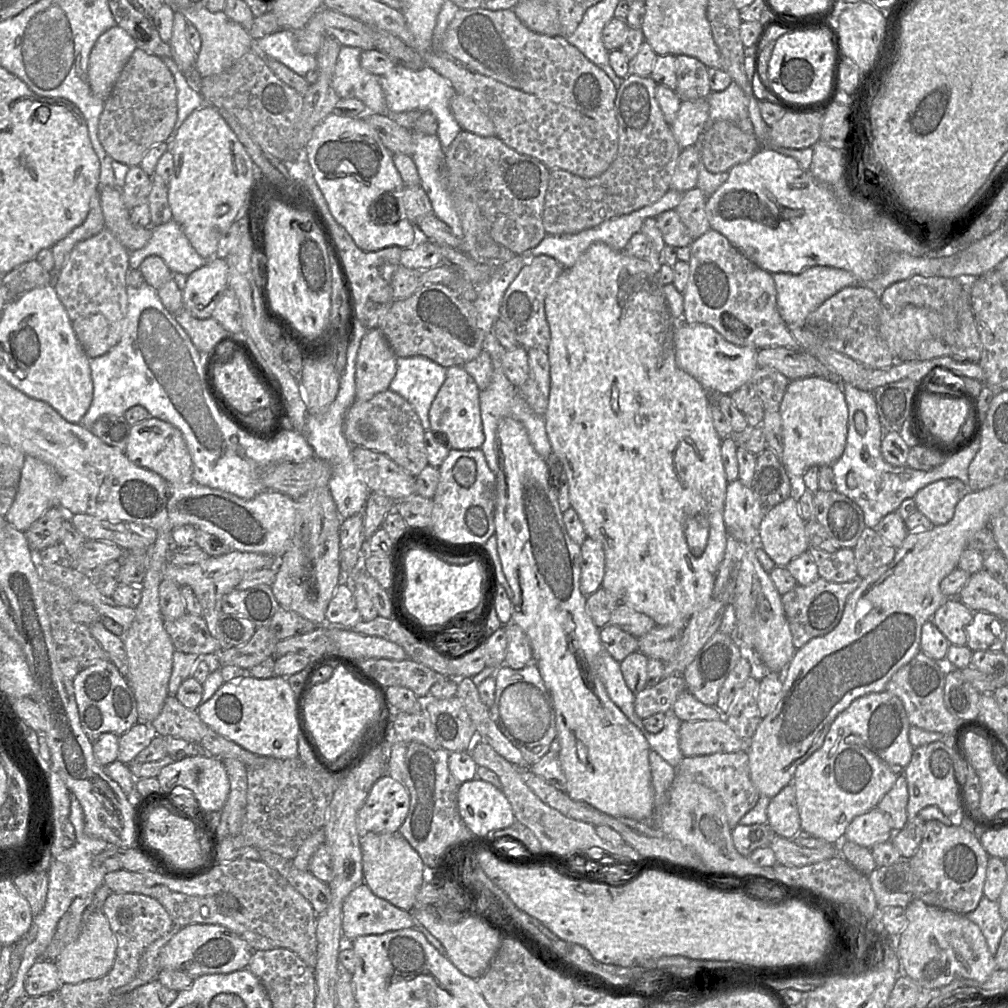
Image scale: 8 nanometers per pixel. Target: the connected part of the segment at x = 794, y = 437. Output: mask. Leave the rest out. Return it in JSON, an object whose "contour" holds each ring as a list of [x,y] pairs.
{"contour":[[[816,376],[791,380],[780,404],[784,449],[782,463],[795,481],[811,466],[830,466],[843,454],[848,431],[848,407],[837,378]]]}

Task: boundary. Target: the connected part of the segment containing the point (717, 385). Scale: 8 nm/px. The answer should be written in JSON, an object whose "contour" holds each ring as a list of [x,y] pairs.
{"contour":[[[683,320],[676,323],[673,340],[677,367],[694,377],[710,394],[730,395],[740,387],[750,385],[758,367],[759,349],[732,344],[709,325],[688,324]]]}

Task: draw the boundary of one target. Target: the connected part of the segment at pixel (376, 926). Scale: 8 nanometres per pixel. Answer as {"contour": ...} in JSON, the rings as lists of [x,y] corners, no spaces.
{"contour":[[[364,883],[343,902],[342,934],[345,942],[360,936],[381,935],[414,926],[411,913],[375,896]]]}

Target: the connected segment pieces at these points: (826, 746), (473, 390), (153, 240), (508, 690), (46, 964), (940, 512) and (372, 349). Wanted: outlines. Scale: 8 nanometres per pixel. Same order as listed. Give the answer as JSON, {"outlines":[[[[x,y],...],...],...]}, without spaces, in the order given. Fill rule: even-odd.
{"outlines":[[[[886,690],[859,697],[842,711],[832,722],[822,746],[795,771],[792,784],[796,792],[801,830],[829,844],[839,845],[851,821],[877,807],[897,778],[903,775],[914,750],[908,737],[910,727],[901,700]]],[[[462,366],[446,370],[446,378],[429,409],[430,430],[441,432],[447,438],[446,445],[454,450],[480,449],[484,441],[479,408],[480,390],[474,379]]],[[[174,220],[151,228],[152,235],[148,243],[130,253],[130,269],[138,269],[143,260],[152,255],[161,257],[172,273],[185,275],[191,274],[207,263],[208,259],[196,252]]],[[[533,661],[522,669],[513,669],[502,665],[497,668],[494,677],[495,698],[489,709],[490,717],[501,733],[521,752],[530,767],[549,751],[551,742],[557,737],[556,715],[552,697],[544,684],[536,663]]],[[[38,959],[27,972],[24,987],[28,996],[41,996],[58,991],[62,984],[55,962]]],[[[957,478],[932,482],[913,497],[916,510],[925,515],[932,526],[944,525],[954,515],[957,503],[968,493],[967,486]]],[[[378,328],[363,336],[356,358],[355,400],[367,401],[389,389],[397,357]]]]}

